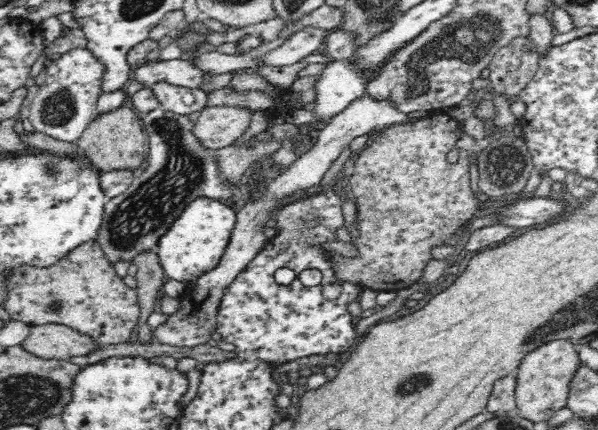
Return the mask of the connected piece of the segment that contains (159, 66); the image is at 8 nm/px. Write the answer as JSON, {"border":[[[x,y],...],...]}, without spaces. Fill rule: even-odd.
{"border":[[[182,56],[178,59],[144,62],[134,67],[134,79],[142,82],[146,88],[151,88],[156,81],[199,89],[205,81],[205,73],[197,69],[191,62],[191,56]]]}

